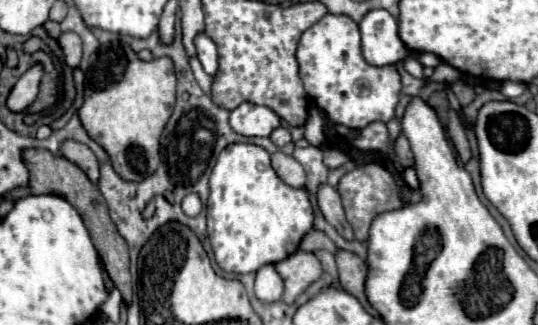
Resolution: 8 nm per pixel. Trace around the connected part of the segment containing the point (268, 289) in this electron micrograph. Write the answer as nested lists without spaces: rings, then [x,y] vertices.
[[[264,264],[258,272],[256,272],[256,296],[262,302],[276,302],[282,296],[282,278],[280,274],[276,274],[274,264]]]

